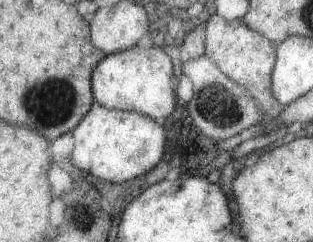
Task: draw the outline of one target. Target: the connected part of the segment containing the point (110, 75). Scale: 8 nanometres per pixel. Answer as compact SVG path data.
M162 47L128 48L106 54L90 76L92 97L106 109L135 111L149 118L165 118L175 106L177 79L171 72L171 59Z

